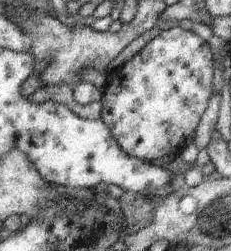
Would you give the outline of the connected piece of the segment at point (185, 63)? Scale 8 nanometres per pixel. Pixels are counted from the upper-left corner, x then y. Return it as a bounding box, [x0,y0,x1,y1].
[101,26,215,162]

